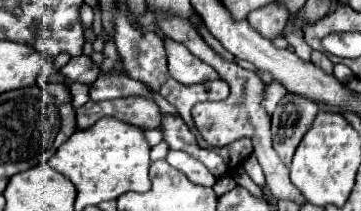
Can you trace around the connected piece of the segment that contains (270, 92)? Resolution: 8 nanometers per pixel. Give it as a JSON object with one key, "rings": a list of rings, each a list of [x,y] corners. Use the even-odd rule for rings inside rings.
{"rings":[[[273,81],[273,83],[267,83],[265,85],[265,109],[269,111],[269,113],[273,113],[273,109],[277,107],[277,103],[279,103],[279,99],[281,99],[281,95],[285,95],[287,91],[285,91],[285,87],[281,85],[281,83],[277,83]]]}

